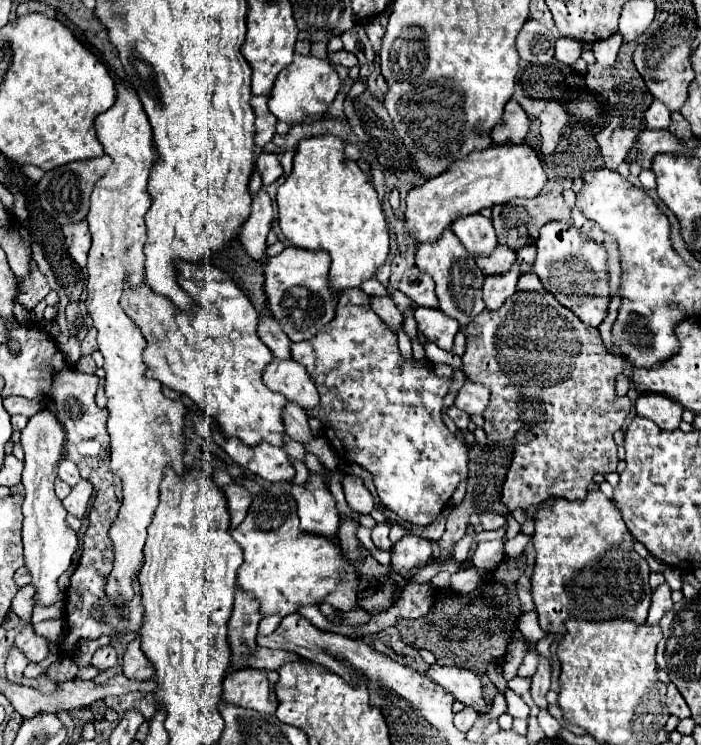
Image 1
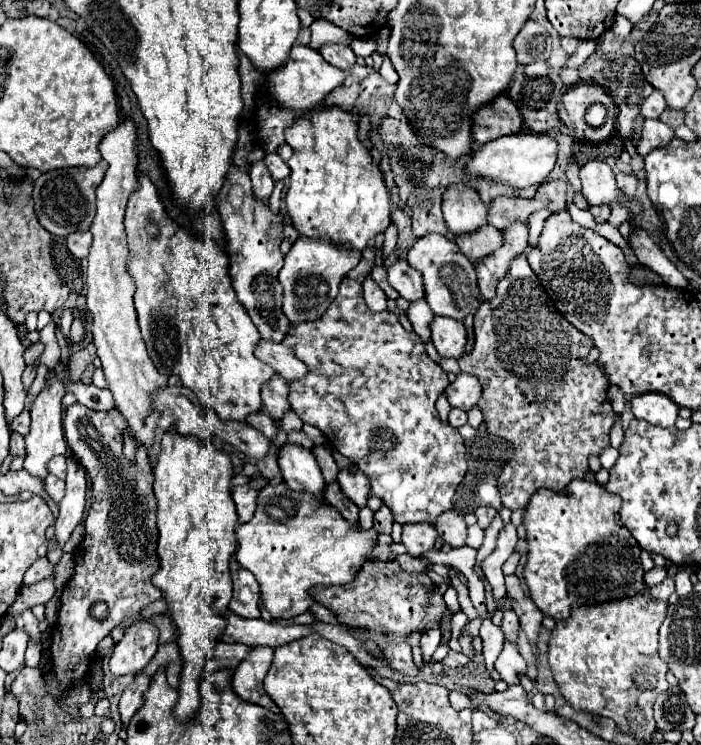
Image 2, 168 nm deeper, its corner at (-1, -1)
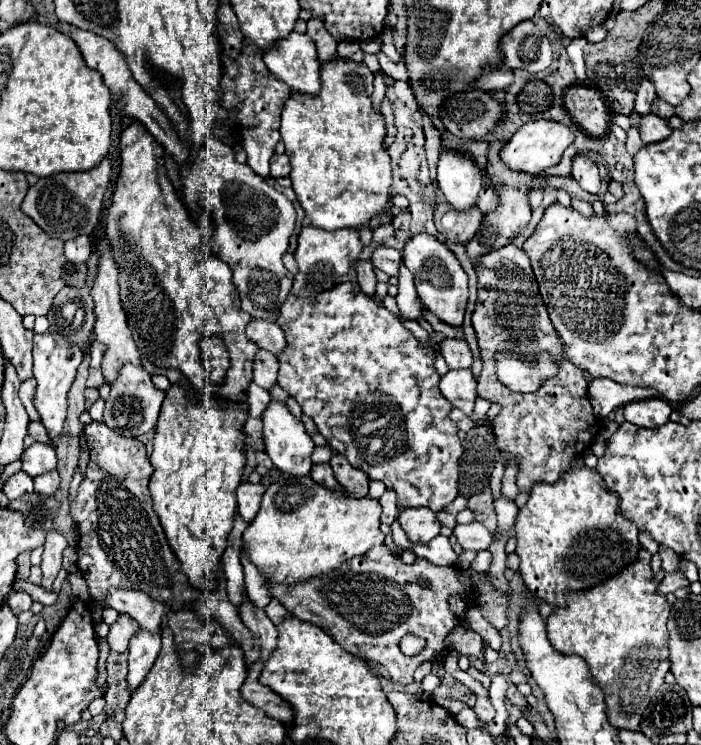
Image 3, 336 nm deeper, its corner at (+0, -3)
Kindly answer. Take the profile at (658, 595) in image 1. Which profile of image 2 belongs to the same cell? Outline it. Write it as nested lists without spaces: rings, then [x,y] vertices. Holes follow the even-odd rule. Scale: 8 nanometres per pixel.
[[[665,578],[659,586],[653,586],[653,588],[651,588],[651,596],[653,596],[655,600],[667,600],[673,592],[675,592],[675,582],[673,582],[673,578]]]

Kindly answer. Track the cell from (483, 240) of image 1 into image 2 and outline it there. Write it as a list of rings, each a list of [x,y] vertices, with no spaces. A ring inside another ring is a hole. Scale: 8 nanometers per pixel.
[[[449,184],[443,194],[443,216],[451,234],[469,234],[487,224],[487,206],[465,184]]]

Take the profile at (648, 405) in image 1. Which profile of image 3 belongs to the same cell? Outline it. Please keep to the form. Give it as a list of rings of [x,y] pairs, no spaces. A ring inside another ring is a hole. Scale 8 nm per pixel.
[[[648,398],[648,400],[636,400],[624,406],[624,418],[636,426],[644,428],[656,428],[670,420],[672,406],[662,398]]]

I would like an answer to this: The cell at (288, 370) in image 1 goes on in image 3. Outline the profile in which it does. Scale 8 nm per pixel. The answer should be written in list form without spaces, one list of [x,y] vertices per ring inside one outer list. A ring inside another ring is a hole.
[[[252,320],[246,328],[246,336],[258,344],[258,348],[272,352],[274,356],[280,356],[286,348],[286,338],[284,332],[280,330],[280,326],[276,322],[268,322],[268,320]]]

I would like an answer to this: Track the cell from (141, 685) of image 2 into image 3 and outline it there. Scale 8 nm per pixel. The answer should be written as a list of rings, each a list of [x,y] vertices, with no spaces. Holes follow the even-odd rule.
[[[140,630],[128,650],[128,690],[134,692],[148,676],[154,660],[160,652],[160,634],[150,634],[146,630]]]

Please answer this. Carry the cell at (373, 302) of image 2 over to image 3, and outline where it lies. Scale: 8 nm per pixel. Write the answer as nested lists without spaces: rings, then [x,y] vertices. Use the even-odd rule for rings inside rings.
[[[358,260],[356,262],[356,272],[358,272],[358,284],[362,288],[362,292],[368,298],[374,298],[376,294],[376,276],[374,276],[374,266],[370,260]]]

